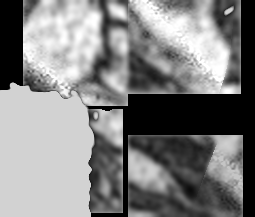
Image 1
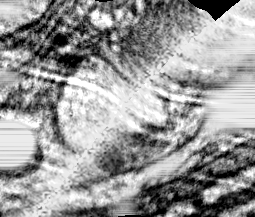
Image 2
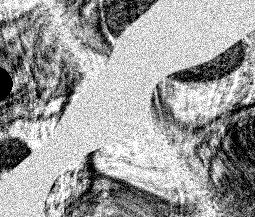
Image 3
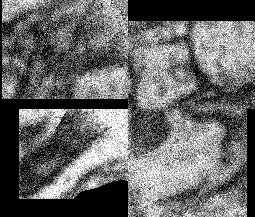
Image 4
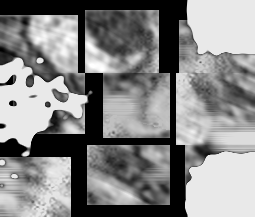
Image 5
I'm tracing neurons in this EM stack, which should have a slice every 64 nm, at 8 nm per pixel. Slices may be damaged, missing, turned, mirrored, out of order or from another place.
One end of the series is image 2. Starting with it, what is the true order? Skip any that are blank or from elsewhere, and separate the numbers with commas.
2, 5, 3, 1, 4

